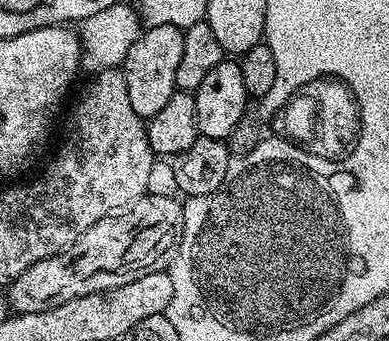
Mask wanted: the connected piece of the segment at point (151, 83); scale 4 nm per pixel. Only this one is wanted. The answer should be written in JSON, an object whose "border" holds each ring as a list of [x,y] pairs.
{"border":[[[159,25],[156,28],[145,28],[139,39],[128,51],[124,70],[128,81],[128,97],[132,101],[132,109],[136,109],[138,116],[149,121],[160,108],[168,102],[168,97],[176,89],[176,68],[180,66],[180,56],[184,53],[184,30],[176,25]]]}

